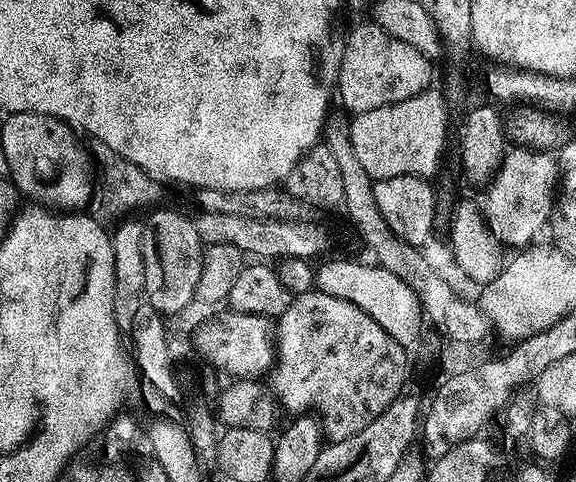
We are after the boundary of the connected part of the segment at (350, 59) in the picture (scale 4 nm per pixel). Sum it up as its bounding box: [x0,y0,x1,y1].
[335,20,433,116]

